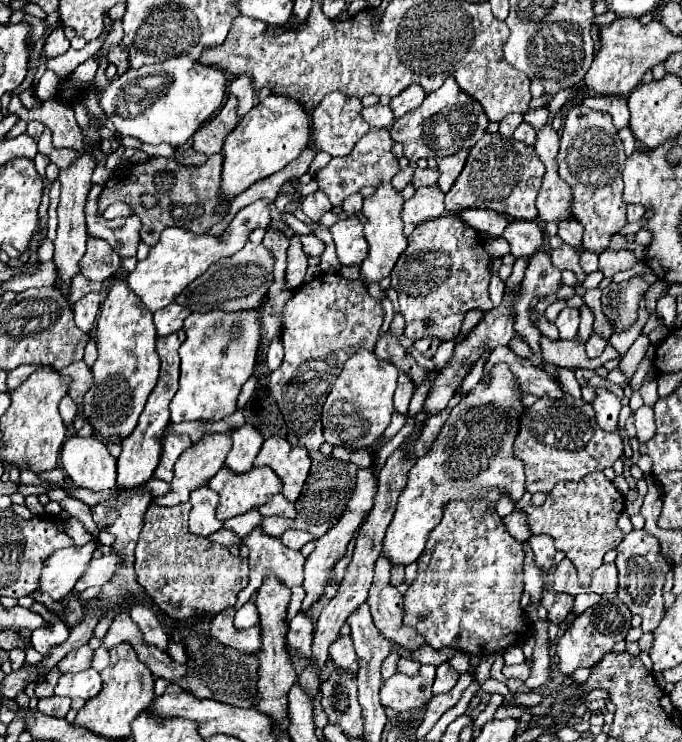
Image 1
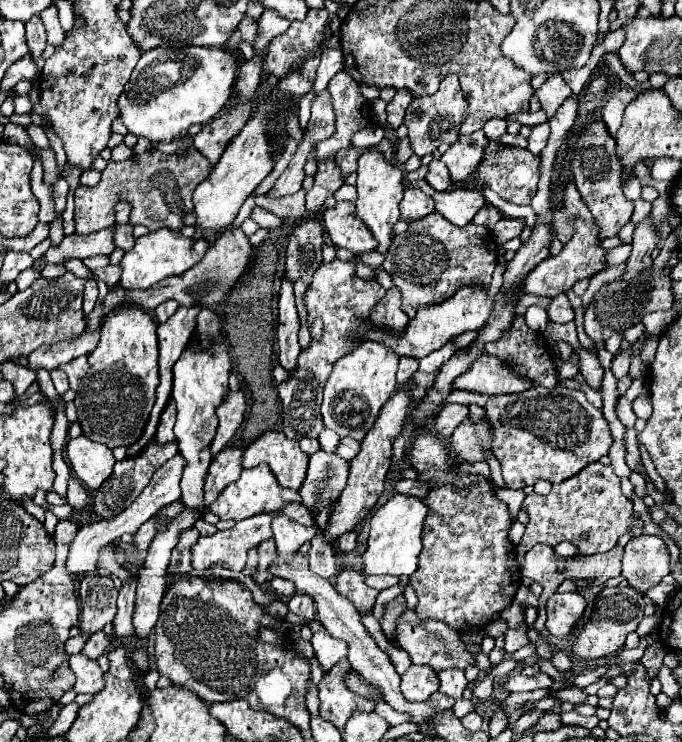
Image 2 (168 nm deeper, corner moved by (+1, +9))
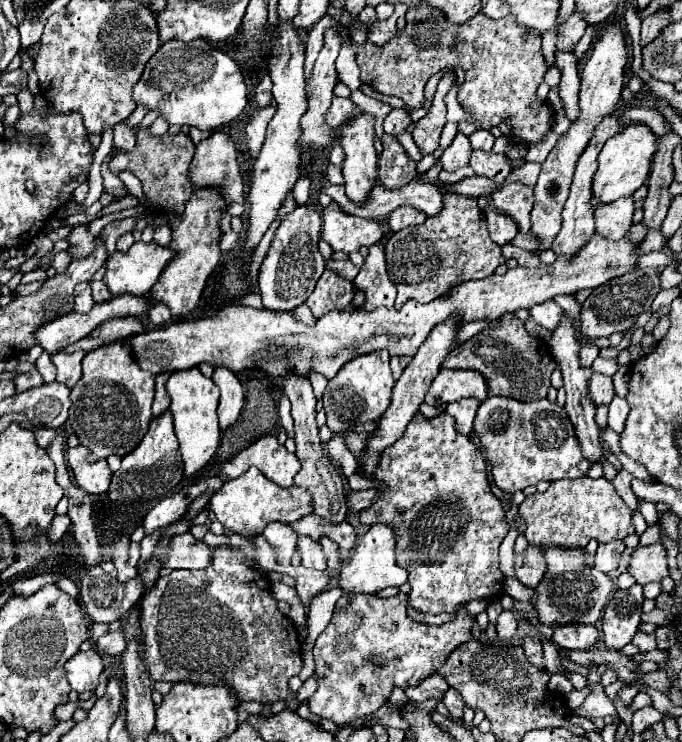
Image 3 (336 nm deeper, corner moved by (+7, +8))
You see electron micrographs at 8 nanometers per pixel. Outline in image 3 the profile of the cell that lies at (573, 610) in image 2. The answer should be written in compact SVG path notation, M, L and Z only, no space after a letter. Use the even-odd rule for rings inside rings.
M568 626L568 628L554 628L552 642L560 648L574 648L574 650L588 650L598 644L598 628L596 626Z

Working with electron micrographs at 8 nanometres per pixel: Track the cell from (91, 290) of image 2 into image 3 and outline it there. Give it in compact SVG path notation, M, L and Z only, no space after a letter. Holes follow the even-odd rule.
M90 282L76 284L74 288L74 310L76 312L90 312L94 306L92 294L90 294Z

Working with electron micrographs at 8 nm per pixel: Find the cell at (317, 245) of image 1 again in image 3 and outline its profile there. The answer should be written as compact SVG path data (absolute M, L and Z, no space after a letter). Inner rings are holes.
M298 206L294 212L286 214L280 222L272 246L262 262L258 286L262 304L268 310L294 310L300 304L308 300L308 296L314 292L318 278L324 272L324 258L318 252L318 240L320 240L320 228L322 218L316 212L314 206Z

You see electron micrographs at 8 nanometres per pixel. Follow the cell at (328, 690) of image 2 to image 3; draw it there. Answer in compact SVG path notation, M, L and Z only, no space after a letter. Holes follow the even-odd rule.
M402 592L392 598L350 596L350 604L334 612L328 628L318 636L314 644L318 690L308 700L310 712L314 712L320 718L328 718L338 726L374 714L386 700L390 700L394 686L406 690L410 686L418 686L424 678L436 674L438 668L450 656L450 652L472 638L470 632L472 624L474 616L466 610L464 604L456 608L456 616L450 622L442 626L428 626L428 624L418 624L408 616L408 596Z

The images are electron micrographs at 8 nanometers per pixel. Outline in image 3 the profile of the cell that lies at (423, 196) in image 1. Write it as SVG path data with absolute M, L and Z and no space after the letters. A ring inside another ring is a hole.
M404 206L404 208L396 208L396 212L392 212L388 216L388 226L392 232L400 232L408 226L420 226L420 224L424 224L424 220L426 220L426 216L422 212L416 212L414 208Z

